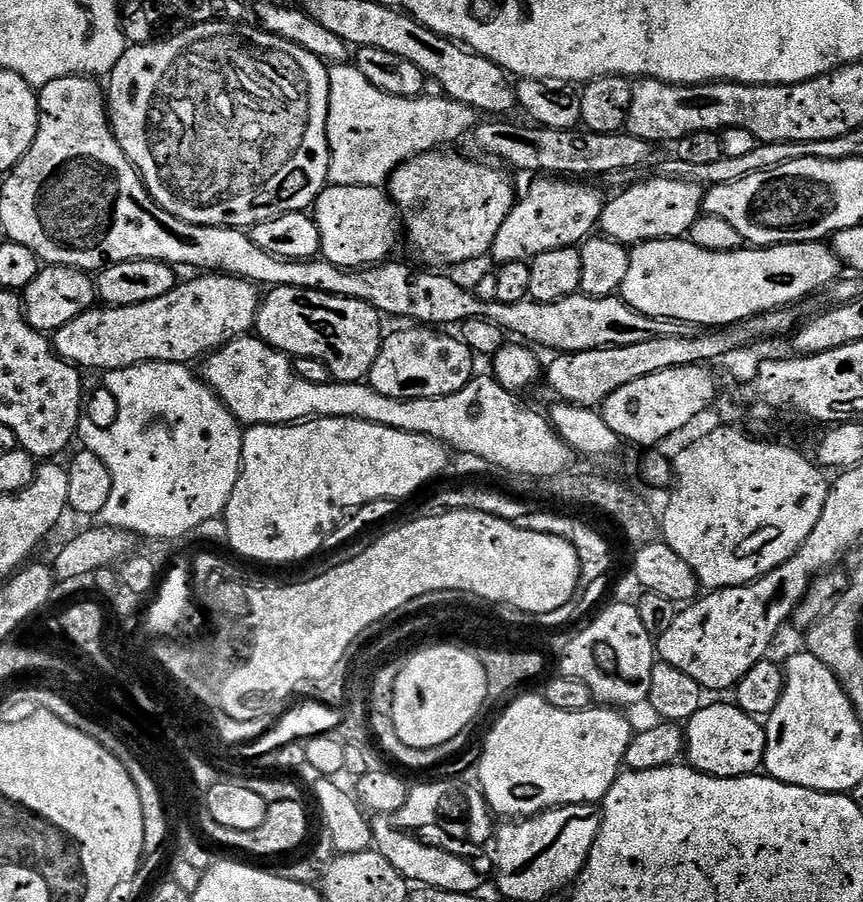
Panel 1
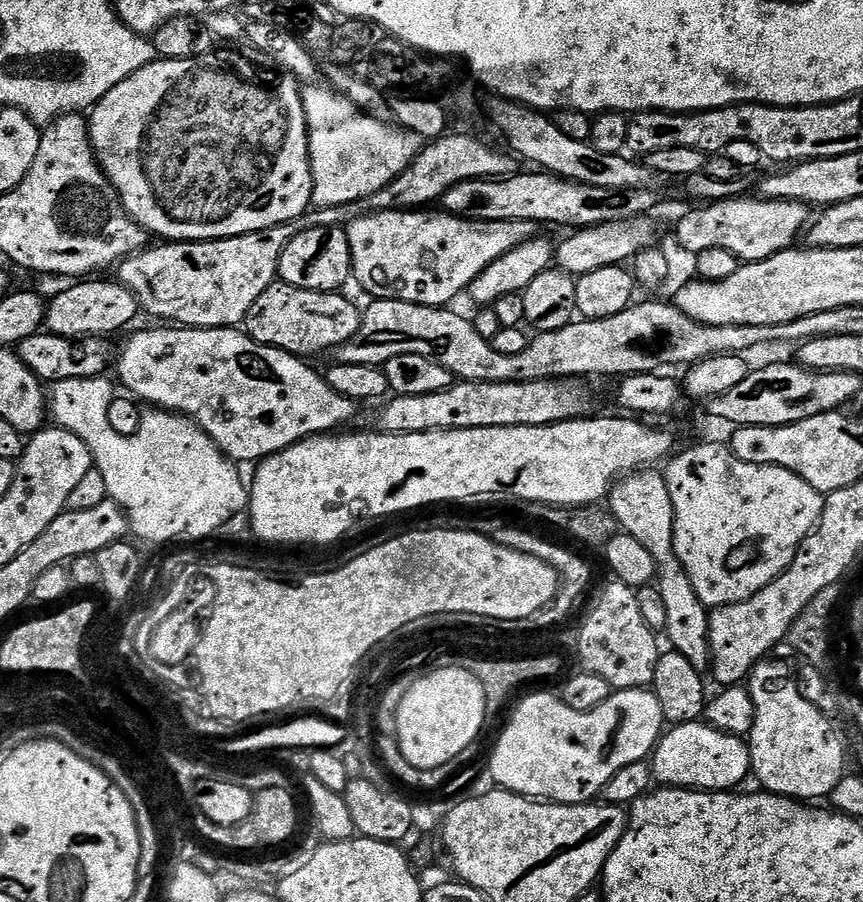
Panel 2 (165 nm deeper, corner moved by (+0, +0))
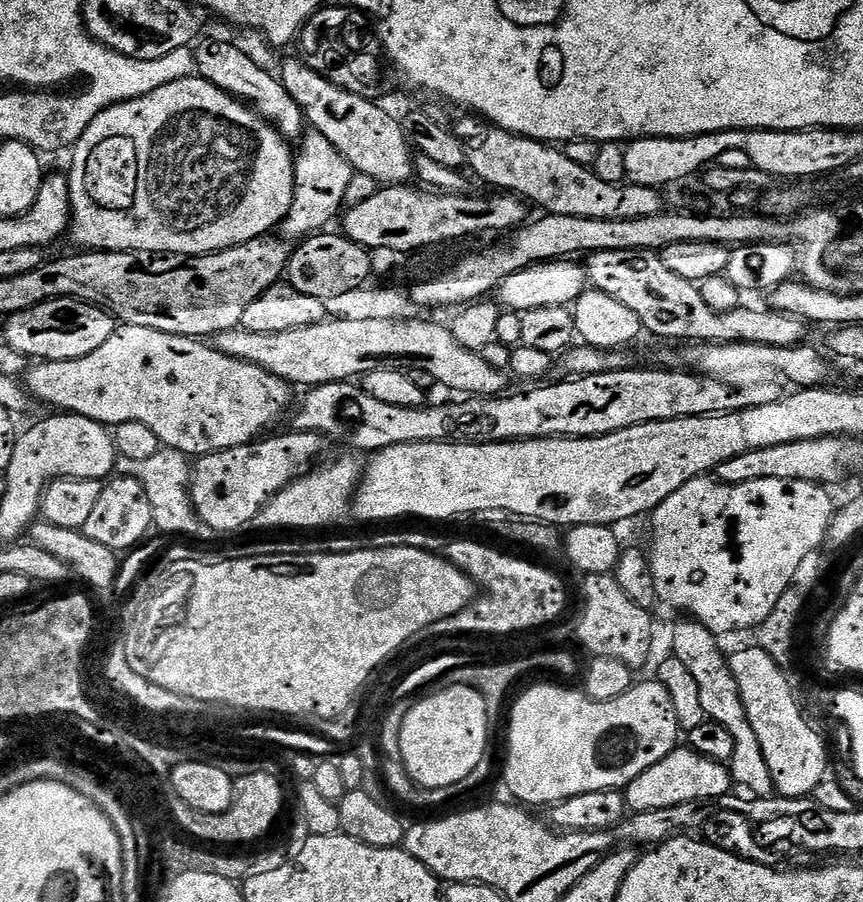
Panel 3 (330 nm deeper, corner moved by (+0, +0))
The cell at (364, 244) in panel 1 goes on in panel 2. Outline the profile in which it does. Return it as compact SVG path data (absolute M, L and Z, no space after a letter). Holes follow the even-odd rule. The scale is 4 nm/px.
M436 210L371 212L368 216L359 216L354 223L347 225L346 231L350 242L350 254L352 255L352 275L355 283L360 283L369 292L369 297L378 300L401 300L411 304L421 304L427 308L442 308L451 305L453 303L451 300L455 296L463 297L467 293L468 287L474 282L474 278L478 278L478 274L482 274L482 270L486 270L486 266L490 266L498 258L510 254L510 250L514 250L522 242L533 239L538 232L538 226L529 220L463 220L461 216L449 216L443 210L432 211Z

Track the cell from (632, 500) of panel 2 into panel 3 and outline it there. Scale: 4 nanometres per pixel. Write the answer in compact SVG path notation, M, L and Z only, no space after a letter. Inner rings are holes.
M684 618L672 632L670 652L678 658L678 662L685 664L697 680L705 717L726 726L726 730L730 730L734 737L734 758L730 762L733 785L740 787L741 784L745 788L743 791L753 797L773 795L772 775L770 766L766 766L766 754L762 754L762 742L758 742L758 734L754 734L754 726L750 726L750 714L746 714L738 682L730 670L726 652L720 649L720 644L721 641L706 625L693 618Z

